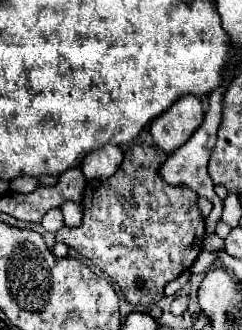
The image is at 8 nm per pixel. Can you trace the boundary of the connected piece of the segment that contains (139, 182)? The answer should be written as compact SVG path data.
M132 145L124 153L124 161L118 171L108 179L90 179L82 195L82 223L74 229L62 227L56 233L56 241L76 249L80 255L94 261L106 275L110 275L122 289L126 301L132 305L148 307L164 297L164 287L168 281L176 279L180 273L188 271L202 251L206 237L204 217L198 211L198 195L184 185L168 185L160 177L160 163L164 163L168 153L148 145Z

